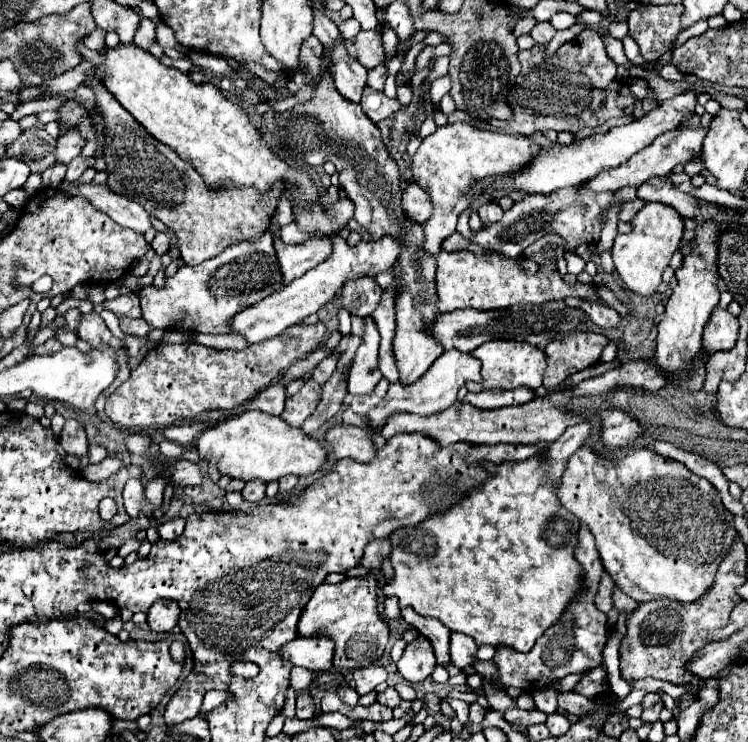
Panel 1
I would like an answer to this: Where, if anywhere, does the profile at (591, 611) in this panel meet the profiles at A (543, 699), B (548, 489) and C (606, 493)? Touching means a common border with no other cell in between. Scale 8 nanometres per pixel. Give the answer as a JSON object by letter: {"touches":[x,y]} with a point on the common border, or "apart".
{"A":{"touches":[542,688]},"B":{"touches":[565,607]},"C":{"touches":[595,545]}}

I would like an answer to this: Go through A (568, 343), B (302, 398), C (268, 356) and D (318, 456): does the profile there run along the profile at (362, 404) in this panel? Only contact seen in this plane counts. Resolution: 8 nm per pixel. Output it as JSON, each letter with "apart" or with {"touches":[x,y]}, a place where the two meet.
{"A":"apart","B":"apart","C":"apart","D":"apart"}

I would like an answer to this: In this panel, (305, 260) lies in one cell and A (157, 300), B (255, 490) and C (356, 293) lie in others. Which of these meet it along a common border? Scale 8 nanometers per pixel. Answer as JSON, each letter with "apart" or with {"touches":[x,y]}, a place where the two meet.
{"A":{"touches":[278,260]},"B":"apart","C":"apart"}

